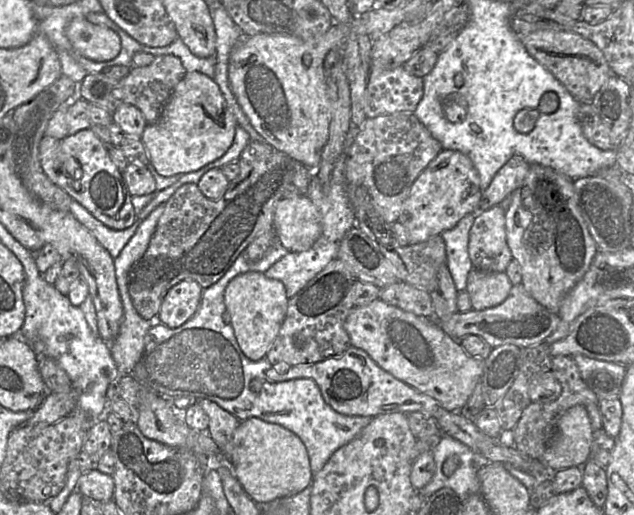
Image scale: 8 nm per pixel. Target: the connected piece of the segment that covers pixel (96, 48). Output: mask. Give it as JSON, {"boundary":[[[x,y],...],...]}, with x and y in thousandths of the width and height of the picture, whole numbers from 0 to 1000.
{"boundary":[[[120,33],[104,50],[103,68],[115,99],[147,118],[172,118],[189,101],[191,80],[185,64],[147,47],[136,33]]]}

